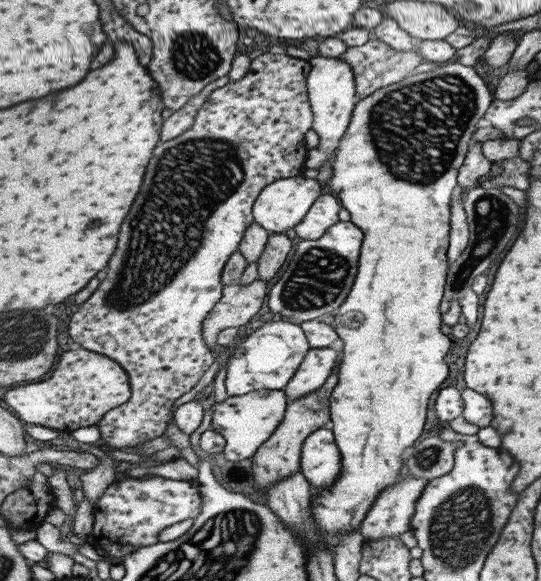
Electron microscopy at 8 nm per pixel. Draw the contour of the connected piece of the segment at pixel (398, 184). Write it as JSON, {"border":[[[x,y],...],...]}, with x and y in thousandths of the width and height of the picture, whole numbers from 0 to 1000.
{"border":[[[845,103],[837,105],[830,110],[823,110],[823,114],[815,115],[804,115],[802,119],[797,119],[789,124],[778,124],[778,126],[760,126],[758,129],[752,129],[749,134],[743,134],[741,138],[736,138],[734,141],[728,141],[726,145],[710,148],[701,151],[701,155],[695,155],[693,158],[688,158],[686,162],[680,162],[677,167],[671,167],[665,174],[662,174],[656,182],[652,184],[647,205],[645,205],[645,213],[641,215],[641,220],[638,222],[638,231],[627,239],[621,260],[617,262],[617,277],[612,282],[614,286],[614,298],[612,298],[612,306],[608,306],[608,313],[597,315],[608,318],[608,324],[623,334],[623,341],[627,341],[627,351],[641,361],[645,367],[645,382],[651,382],[664,396],[669,399],[669,415],[667,415],[667,427],[664,429],[662,434],[662,456],[660,456],[660,465],[658,465],[658,473],[656,478],[652,480],[651,492],[645,497],[645,503],[640,506],[640,511],[634,515],[634,520],[623,528],[623,539],[606,547],[608,554],[612,556],[614,563],[617,565],[617,570],[625,575],[625,582],[628,582],[634,587],[634,599],[632,599],[632,608],[634,613],[630,616],[630,621],[627,621],[625,627],[625,656],[619,659],[619,666],[612,671],[610,682],[608,682],[608,694],[606,694],[606,702],[608,702],[608,714],[610,714],[610,728],[608,728],[608,737],[614,740],[614,749],[617,754],[617,762],[623,766],[623,775],[627,775],[627,783],[630,783],[630,795],[628,795],[628,807],[627,807],[627,816],[625,821],[610,833],[610,838],[604,838],[603,842],[590,842],[586,843],[584,849],[577,849],[577,857],[571,862],[573,867],[573,888],[577,888],[579,897],[582,897],[582,904],[586,905],[588,916],[595,919],[595,926],[603,929],[603,940],[606,943],[612,943],[612,948],[616,948],[614,936],[617,936],[617,929],[621,929],[621,919],[625,916],[643,916],[649,914],[649,910],[662,910],[664,904],[667,904],[667,897],[671,897],[671,892],[675,892],[675,886],[678,885],[678,880],[686,874],[686,869],[691,866],[691,861],[701,854],[701,849],[706,843],[712,843],[717,836],[725,836],[725,833],[730,833],[736,828],[736,818],[738,818],[738,806],[741,806],[741,793],[743,793],[743,783],[745,776],[749,773],[756,771],[778,750],[778,740],[782,740],[782,730],[786,730],[786,719],[789,719],[787,713],[787,699],[793,695],[793,682],[800,678],[800,675],[811,671],[811,664],[815,664],[815,657],[826,651],[826,644],[830,644],[830,639],[826,635],[826,628],[819,621],[819,613],[826,609],[826,602],[830,602],[830,583],[826,582],[826,577],[819,577],[815,570],[811,570],[811,561],[815,561],[815,542],[811,539],[811,520],[815,520],[817,515],[817,506],[819,506],[819,497],[821,497],[821,489],[824,484],[824,465],[826,460],[830,458],[828,451],[824,449],[824,430],[828,425],[828,403],[830,403],[830,377],[832,377],[832,343],[835,341],[837,332],[845,325],[845,294],[847,289],[852,286],[852,281],[856,279],[856,269],[860,269],[860,262],[863,262],[865,256],[865,248],[867,244],[867,236],[871,234],[872,227],[878,224],[878,212],[885,203],[889,203],[895,198],[895,193],[900,189],[900,184],[906,181],[909,176],[909,167],[908,165],[908,157],[909,153],[900,150],[896,146],[896,141],[882,129],[882,124],[874,119],[874,115],[869,114],[858,114],[852,112]]]}

